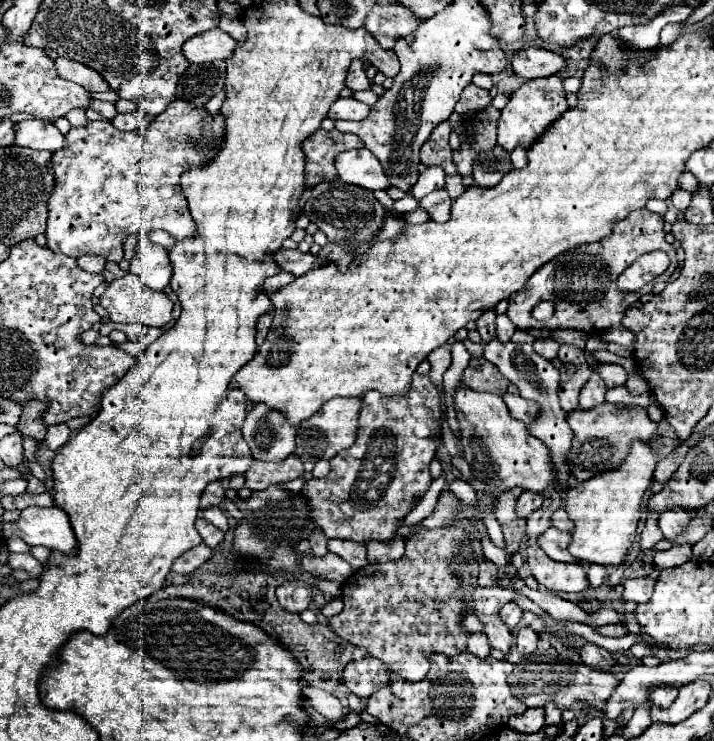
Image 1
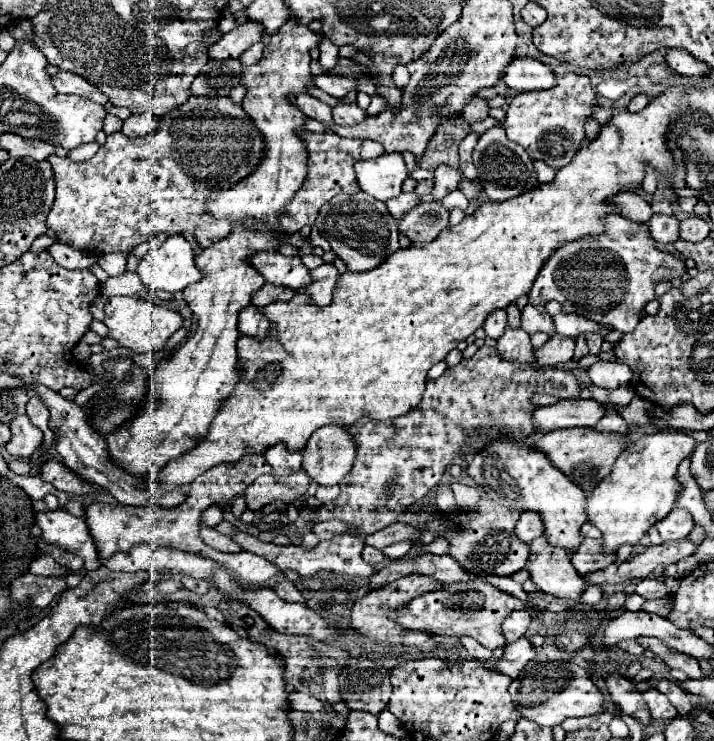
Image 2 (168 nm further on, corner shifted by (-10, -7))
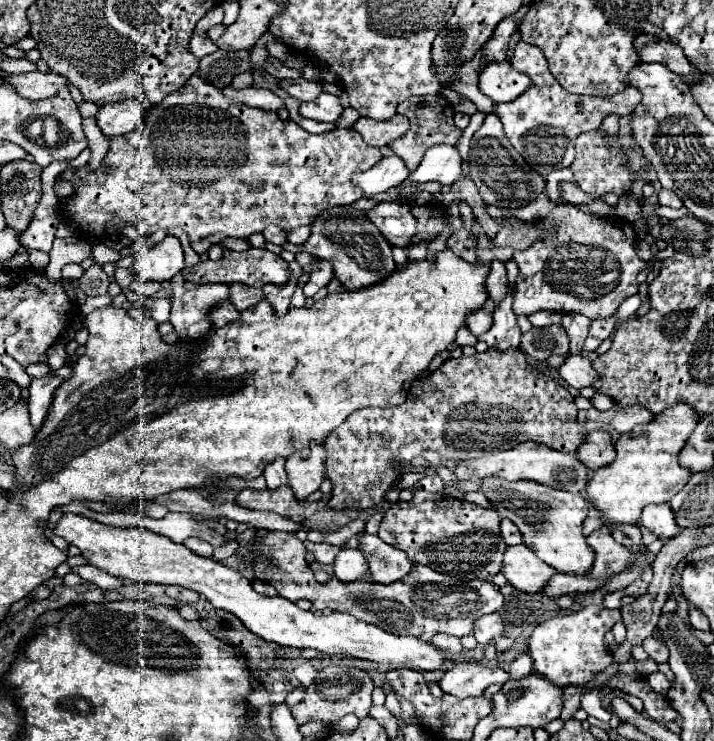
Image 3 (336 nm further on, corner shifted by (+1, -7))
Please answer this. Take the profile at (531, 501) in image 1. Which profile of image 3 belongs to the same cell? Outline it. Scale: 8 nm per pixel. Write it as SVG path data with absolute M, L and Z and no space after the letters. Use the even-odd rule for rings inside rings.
M501 519L501 537L507 545L519 545L523 543L523 535L519 533L517 525L511 519Z

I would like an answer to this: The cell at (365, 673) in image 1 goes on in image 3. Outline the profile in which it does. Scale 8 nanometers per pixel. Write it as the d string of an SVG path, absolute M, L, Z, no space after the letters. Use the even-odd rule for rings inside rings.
M325 667L319 671L315 681L305 689L305 699L291 709L293 717L297 723L307 723L307 721L327 721L335 723L337 719L345 717L347 713L357 715L363 719L369 715L371 709L371 693L375 689L373 679L369 677L367 671L355 669L355 667Z

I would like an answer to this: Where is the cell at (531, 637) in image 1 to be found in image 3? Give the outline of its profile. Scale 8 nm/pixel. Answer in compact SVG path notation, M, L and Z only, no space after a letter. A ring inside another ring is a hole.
M461 661L453 669L447 669L439 679L439 685L445 693L457 697L477 697L489 685L503 685L509 681L509 673L503 667L489 667L483 661Z

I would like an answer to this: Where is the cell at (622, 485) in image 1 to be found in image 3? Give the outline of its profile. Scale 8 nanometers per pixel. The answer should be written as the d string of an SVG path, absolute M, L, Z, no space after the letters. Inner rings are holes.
M675 405L661 411L653 423L637 429L629 435L621 435L615 443L617 457L613 463L599 467L593 479L587 483L587 497L593 501L601 519L617 523L637 525L641 511L649 503L669 503L689 481L691 473L679 467L677 455L687 443L697 425L697 411L689 405Z

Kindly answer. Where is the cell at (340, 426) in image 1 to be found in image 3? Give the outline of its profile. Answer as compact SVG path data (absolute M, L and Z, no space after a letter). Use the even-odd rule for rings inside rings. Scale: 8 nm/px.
M309 443L309 457L303 459L299 453L291 455L287 459L287 475L289 475L289 487L293 489L295 497L303 501L307 495L315 493L319 485L325 479L325 461L327 451L321 443Z

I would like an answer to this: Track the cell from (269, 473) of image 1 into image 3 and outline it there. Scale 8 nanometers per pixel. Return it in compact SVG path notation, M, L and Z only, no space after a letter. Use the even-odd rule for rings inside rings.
M281 485L277 489L243 489L239 491L235 503L253 511L273 511L283 517L295 517L305 513L305 505L297 501L289 485Z

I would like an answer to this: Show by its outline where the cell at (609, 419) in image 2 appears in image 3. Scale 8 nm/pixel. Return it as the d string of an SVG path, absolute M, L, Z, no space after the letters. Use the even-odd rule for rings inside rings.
M591 431L587 439L577 449L577 459L581 459L587 467L597 469L615 459L615 445L607 431Z

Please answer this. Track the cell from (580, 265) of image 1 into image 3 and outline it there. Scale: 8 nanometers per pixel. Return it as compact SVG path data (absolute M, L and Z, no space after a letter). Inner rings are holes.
M557 205L549 217L557 225L557 235L553 239L541 239L533 243L533 247L519 251L513 257L519 267L513 295L515 315L529 317L537 311L549 309L557 313L581 313L589 319L611 319L619 305L637 293L637 275L645 267L645 261L641 261L637 255L637 233L633 225L623 217L597 217L583 213L575 205Z

